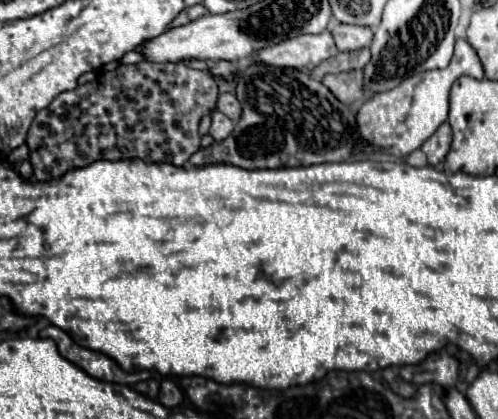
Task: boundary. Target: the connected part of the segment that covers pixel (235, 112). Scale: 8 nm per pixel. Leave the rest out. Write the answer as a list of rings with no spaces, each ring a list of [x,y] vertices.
[[[222,93],[222,95],[218,97],[218,107],[216,107],[216,109],[222,111],[226,117],[230,117],[234,123],[240,121],[242,107],[240,107],[236,95],[232,95],[232,93]]]

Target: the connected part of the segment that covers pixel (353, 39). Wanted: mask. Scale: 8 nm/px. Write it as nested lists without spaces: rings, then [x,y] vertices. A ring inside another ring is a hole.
[[[336,23],[334,27],[330,27],[330,33],[336,41],[338,51],[356,51],[372,43],[372,31],[368,27]]]

